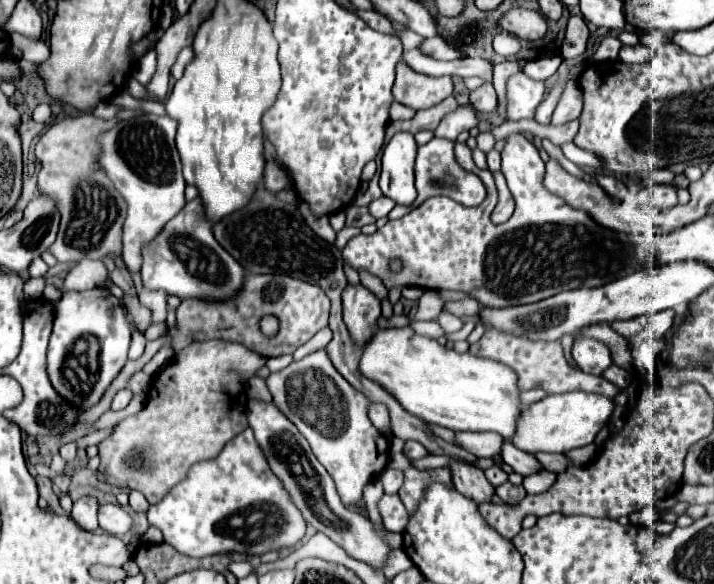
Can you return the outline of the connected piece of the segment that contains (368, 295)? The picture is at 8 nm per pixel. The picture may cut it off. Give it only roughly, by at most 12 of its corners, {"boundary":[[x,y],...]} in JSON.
{"boundary":[[348,286],[342,304],[350,338],[364,348],[378,332],[380,300]]}

